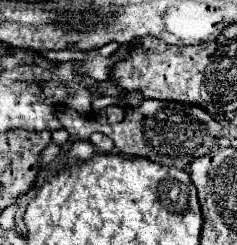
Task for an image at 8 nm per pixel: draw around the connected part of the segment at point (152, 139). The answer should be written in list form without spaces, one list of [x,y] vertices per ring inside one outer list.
[[[143,100],[139,108],[129,108],[125,114],[125,120],[119,124],[101,124],[93,115],[79,115],[70,109],[59,109],[56,112],[63,128],[71,136],[80,139],[89,139],[94,132],[103,132],[113,138],[115,148],[121,154],[127,156],[143,156],[157,164],[165,166],[177,166],[177,168],[189,168],[189,162],[193,162],[197,156],[203,156],[205,152],[213,150],[217,140],[221,138],[221,124],[209,116],[203,108],[183,106],[183,104],[171,104],[163,100]]]

